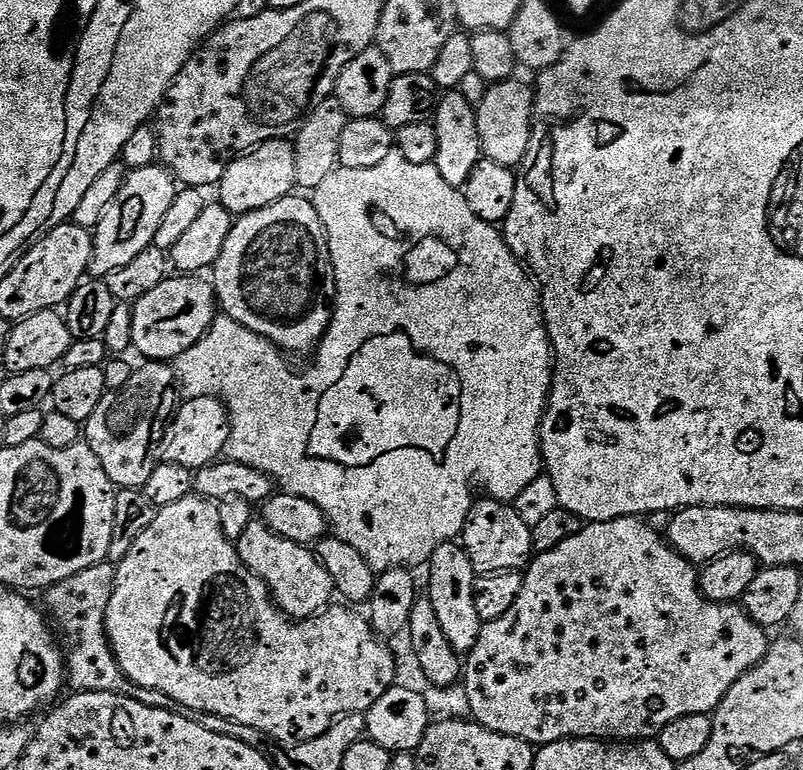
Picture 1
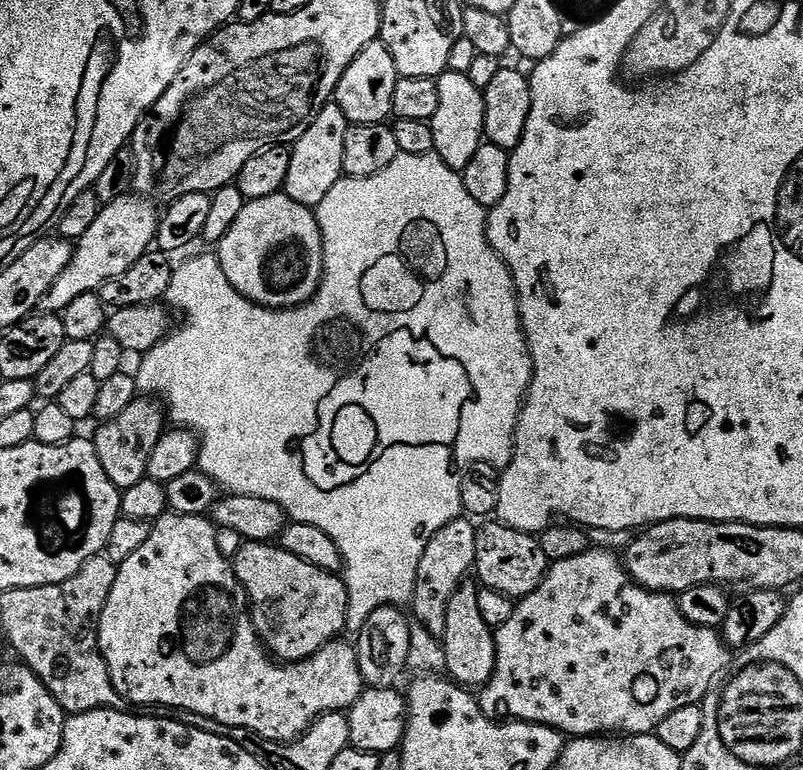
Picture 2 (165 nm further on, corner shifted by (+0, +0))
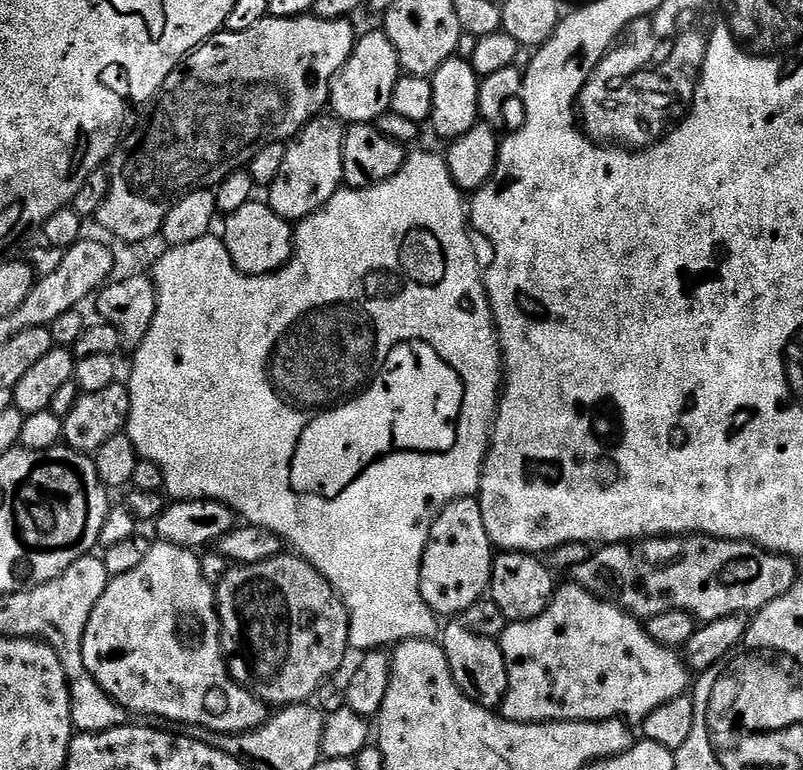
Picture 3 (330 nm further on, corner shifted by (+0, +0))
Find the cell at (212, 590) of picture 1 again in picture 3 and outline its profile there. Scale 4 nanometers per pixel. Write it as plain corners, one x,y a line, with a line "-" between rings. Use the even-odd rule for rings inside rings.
163,542
153,543
150,554
138,566
138,570
130,570
130,574
111,577
106,586
106,594
98,598
98,606
94,606
94,614
90,614
90,622
86,622
86,634
82,642
82,658
86,662
86,670
129,713
141,712
145,718
157,716
163,720
171,720
173,725
183,726
193,724
209,728
225,734
243,734
260,728
270,718
269,705
263,704
253,692
243,688
233,676
228,673
228,663
224,661
224,651
220,645
220,615
216,609
216,588
206,578
202,578
200,556
191,548
174,546

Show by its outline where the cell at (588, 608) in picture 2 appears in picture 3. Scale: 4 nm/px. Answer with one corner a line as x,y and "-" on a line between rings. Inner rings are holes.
561,583
552,596
550,606
538,618
509,623
498,641
508,675
502,715
519,724
553,720
618,720
644,721
658,706
670,698
685,695
690,688
690,669
679,651
663,648
650,638
647,627
637,617
600,600
581,584

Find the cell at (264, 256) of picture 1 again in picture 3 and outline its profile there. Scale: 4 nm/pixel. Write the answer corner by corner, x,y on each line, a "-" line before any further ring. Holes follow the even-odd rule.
253,202
227,213
222,239
234,266
247,276
261,276
277,272
292,256
294,228
267,202

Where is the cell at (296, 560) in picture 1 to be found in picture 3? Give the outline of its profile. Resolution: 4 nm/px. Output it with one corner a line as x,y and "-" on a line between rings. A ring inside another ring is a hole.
281,554
266,562
229,567
226,578
222,578
222,582
216,588
216,609
220,615
220,645
224,651
224,661
228,663
228,673
243,688
253,692
263,704
269,706
275,706
275,704
280,704
276,706
287,706
311,701
313,699
311,696
319,690
320,683
330,679
343,666
344,655
350,652
346,606
340,601
339,594
332,589
330,582
326,582
326,578
322,578
322,574
318,574
318,570
314,570
314,566
310,566
295,554

